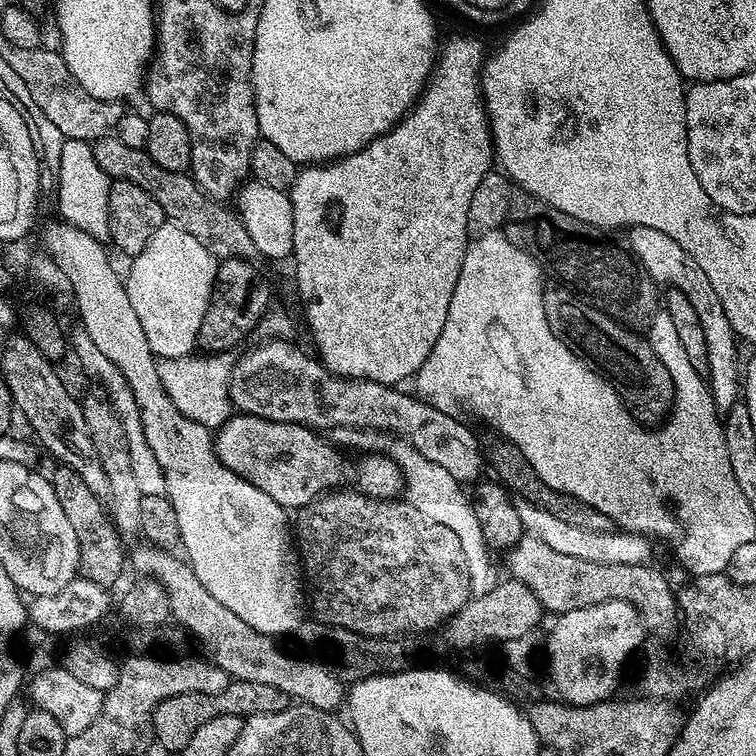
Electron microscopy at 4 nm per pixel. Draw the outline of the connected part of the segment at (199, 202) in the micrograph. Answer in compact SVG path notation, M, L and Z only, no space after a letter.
M109 134L92 144L94 158L102 170L106 170L108 179L125 180L134 182L134 186L142 186L158 206L162 206L165 217L171 223L182 226L186 234L190 234L197 242L202 242L206 250L221 260L251 260L257 259L258 253L254 242L250 242L250 234L246 234L246 226L240 221L235 211L230 212L225 203L212 200L205 192L196 185L188 172L171 172L162 170L154 158L150 158L147 151L134 146L126 146L118 142L114 134Z

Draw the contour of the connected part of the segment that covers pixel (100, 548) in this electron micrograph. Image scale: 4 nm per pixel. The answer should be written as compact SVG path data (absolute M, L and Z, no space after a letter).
M63 466L53 467L53 472L50 472L52 481L52 489L54 494L58 494L58 503L62 506L62 511L66 513L66 519L70 521L70 527L74 530L74 538L78 538L78 569L79 575L90 582L98 582L105 586L112 586L112 583L123 574L124 568L126 572L126 548L122 543L122 538L112 525L111 517L108 512L102 507L101 501L90 491L90 486L86 486L86 482L82 482L79 474L74 474L74 470Z

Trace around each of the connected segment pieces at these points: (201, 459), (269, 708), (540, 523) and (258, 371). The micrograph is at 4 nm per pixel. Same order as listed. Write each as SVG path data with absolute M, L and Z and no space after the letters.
M55 223L49 226L44 236L47 255L69 279L71 295L76 295L76 308L84 323L81 324L83 332L123 374L128 389L136 399L144 440L164 475L163 491L174 506L182 552L185 552L183 555L187 563L192 565L198 582L202 582L202 586L206 586L206 590L210 590L210 594L214 594L214 598L218 598L226 610L234 610L234 614L238 614L238 618L242 618L242 622L246 622L246 626L254 631L273 638L281 638L287 632L288 635L295 633L296 627L306 619L306 596L302 591L302 569L294 551L294 532L290 527L289 513L278 502L274 502L270 494L262 494L258 486L246 482L227 468L216 456L214 436L210 429L177 412L170 402L157 372L158 357L150 342L146 342L146 330L142 330L142 322L138 322L138 314L134 314L134 306L130 306L128 290L121 273L119 276L112 269L112 260L104 249L105 245L73 224Z
M237 680L229 683L228 689L219 692L217 696L210 694L182 694L174 698L166 698L156 707L152 713L151 731L156 731L156 736L160 739L160 744L164 748L179 750L186 742L210 718L230 714L231 716L257 716L258 714L278 714L278 710L286 710L290 706L290 698L282 690L277 690L275 686L262 686L262 682L246 682Z
M517 499L515 505L518 518L522 518L525 533L538 538L538 542L546 542L546 546L550 546L550 550L555 550L558 554L580 558L582 562L594 562L597 566L638 566L649 563L649 541L639 535L628 532L616 534L614 530L582 530L582 526L569 526L567 522L562 522L562 518L554 518L554 514L549 514L525 500Z
M272 338L267 341L269 344L260 344L253 352L245 354L241 360L237 359L232 365L232 374L228 381L228 396L232 400L233 409L237 413L246 416L257 416L263 420L273 420L274 422L282 422L283 424L303 424L306 428L313 430L324 430L320 428L329 428L329 430L335 430L337 428L355 428L357 430L371 430L376 432L393 432L396 438L403 438L407 443L412 444L418 438L422 438L414 426L412 426L412 420L414 420L414 398L411 395L407 395L404 391L396 386L389 386L386 384L379 384L373 380L349 380L346 376L336 376L332 372L328 371L319 359L315 355L303 352L300 348L295 348L292 344L287 344L289 341L284 338Z

